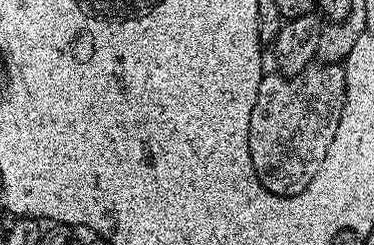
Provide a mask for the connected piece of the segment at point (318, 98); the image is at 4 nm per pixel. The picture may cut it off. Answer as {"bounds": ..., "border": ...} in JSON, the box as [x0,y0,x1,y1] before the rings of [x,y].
{"bounds":[248,61,346,198],"border":[[[319,61],[317,64],[311,64],[308,69],[299,74],[263,73],[262,79],[260,80],[260,92],[256,92],[256,104],[252,107],[252,120],[248,120],[248,152],[252,156],[252,168],[256,172],[256,176],[260,180],[260,184],[264,188],[268,188],[268,192],[272,192],[276,196],[288,196],[291,198],[293,194],[304,192],[304,188],[308,188],[308,184],[312,184],[316,172],[320,172],[320,168],[324,164],[324,156],[336,136],[336,128],[340,128],[340,116],[344,112],[345,99],[346,67],[337,62]]]}

